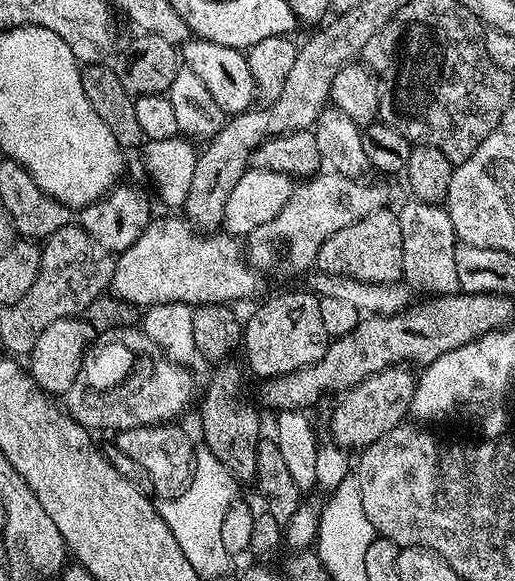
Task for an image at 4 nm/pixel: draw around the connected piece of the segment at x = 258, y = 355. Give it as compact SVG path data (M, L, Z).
M310 289L283 291L267 299L248 319L243 328L242 354L247 354L245 367L259 381L276 379L317 362L327 351L329 337L321 321L320 296Z

